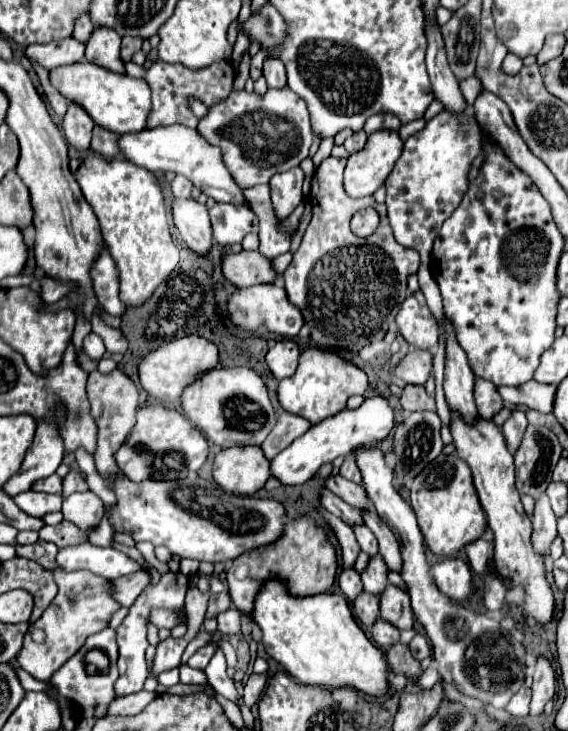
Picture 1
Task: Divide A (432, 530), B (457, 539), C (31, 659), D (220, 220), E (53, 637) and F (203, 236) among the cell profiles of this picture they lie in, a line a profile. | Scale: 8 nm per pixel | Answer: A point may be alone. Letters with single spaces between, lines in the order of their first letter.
A B
C E
D
F

